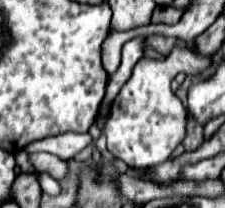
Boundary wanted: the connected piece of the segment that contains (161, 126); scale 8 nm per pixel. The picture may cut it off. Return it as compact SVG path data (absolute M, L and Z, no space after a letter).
M173 50L165 60L139 60L131 78L113 100L111 112L103 126L109 152L131 168L149 168L165 162L181 144L187 126L185 106L171 90L171 82L179 72L197 74L201 70L203 60L187 50Z

